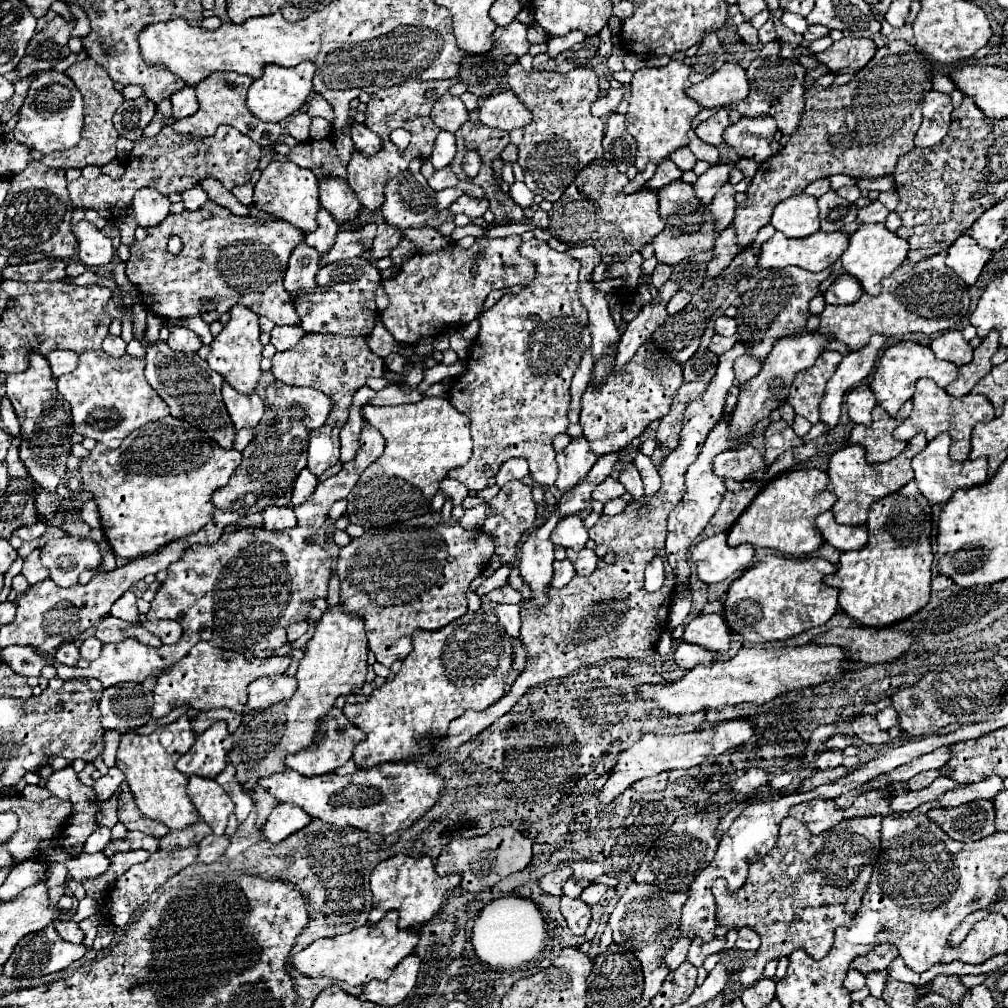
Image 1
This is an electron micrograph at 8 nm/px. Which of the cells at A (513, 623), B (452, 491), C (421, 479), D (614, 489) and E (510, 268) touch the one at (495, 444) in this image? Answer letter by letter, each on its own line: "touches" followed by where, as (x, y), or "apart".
A: apart
B: touches (458, 481)
C: touches (469, 432)
D: apart
E: touches (529, 260)

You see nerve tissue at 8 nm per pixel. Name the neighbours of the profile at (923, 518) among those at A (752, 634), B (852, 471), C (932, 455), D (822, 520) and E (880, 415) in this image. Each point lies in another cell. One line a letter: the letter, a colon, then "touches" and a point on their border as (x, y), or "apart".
A: touches (833, 586)
B: touches (884, 496)
C: touches (921, 491)
D: touches (863, 545)
E: apart

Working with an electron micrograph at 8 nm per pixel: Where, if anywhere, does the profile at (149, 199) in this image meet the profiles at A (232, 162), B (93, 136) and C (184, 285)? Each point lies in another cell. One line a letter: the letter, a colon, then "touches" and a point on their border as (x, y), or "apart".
A: touches (145, 187)
B: apart
C: touches (157, 224)

